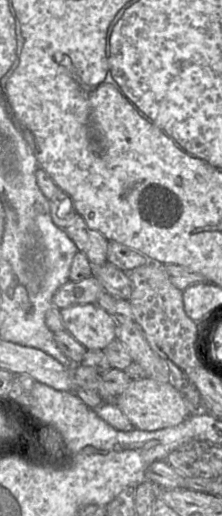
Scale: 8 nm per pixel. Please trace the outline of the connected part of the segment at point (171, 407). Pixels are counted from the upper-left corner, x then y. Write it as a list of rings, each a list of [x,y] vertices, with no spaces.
[[[150,377],[132,380],[126,390],[114,401],[134,429],[142,431],[155,431],[176,426],[192,414],[184,397],[172,383],[157,381]]]

